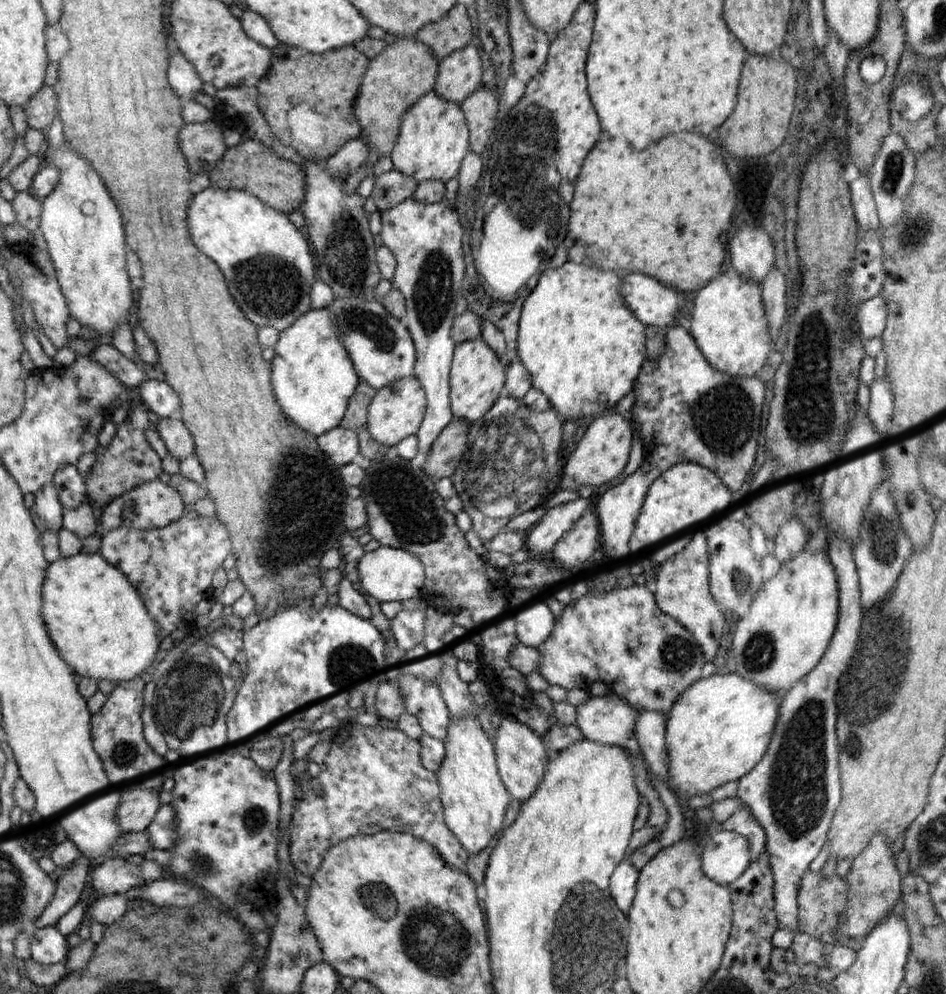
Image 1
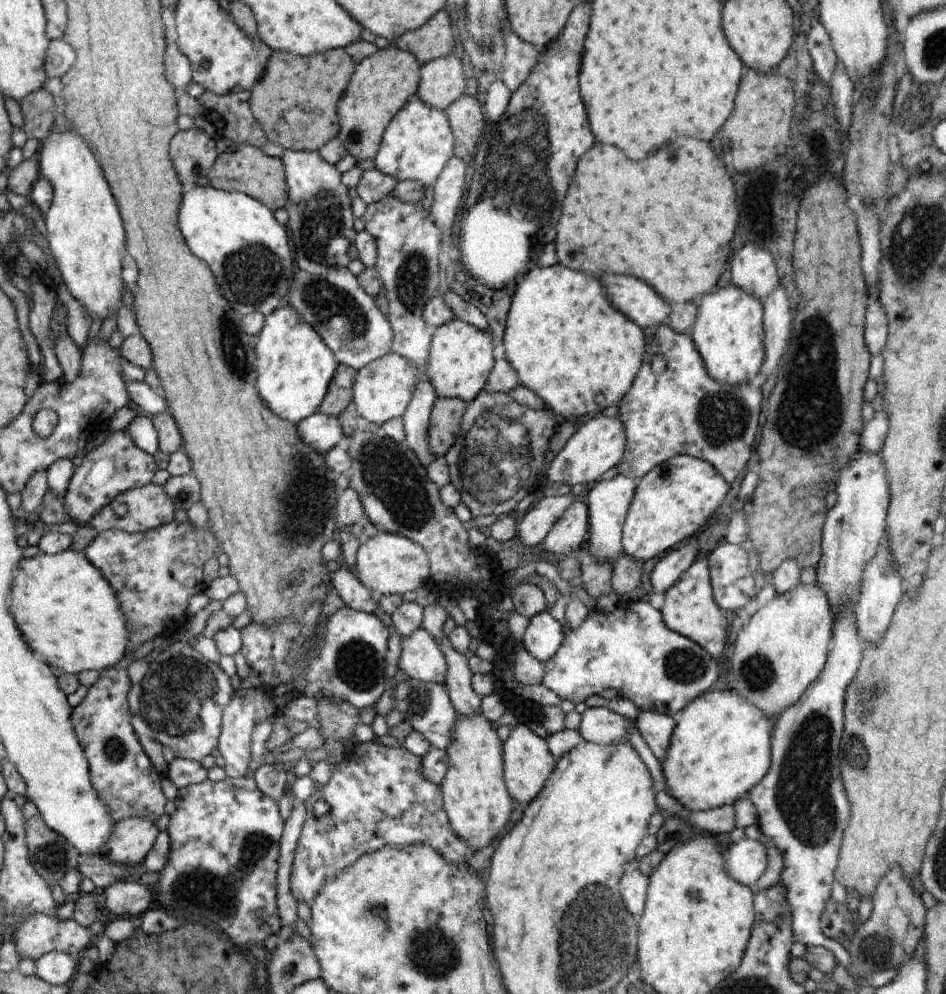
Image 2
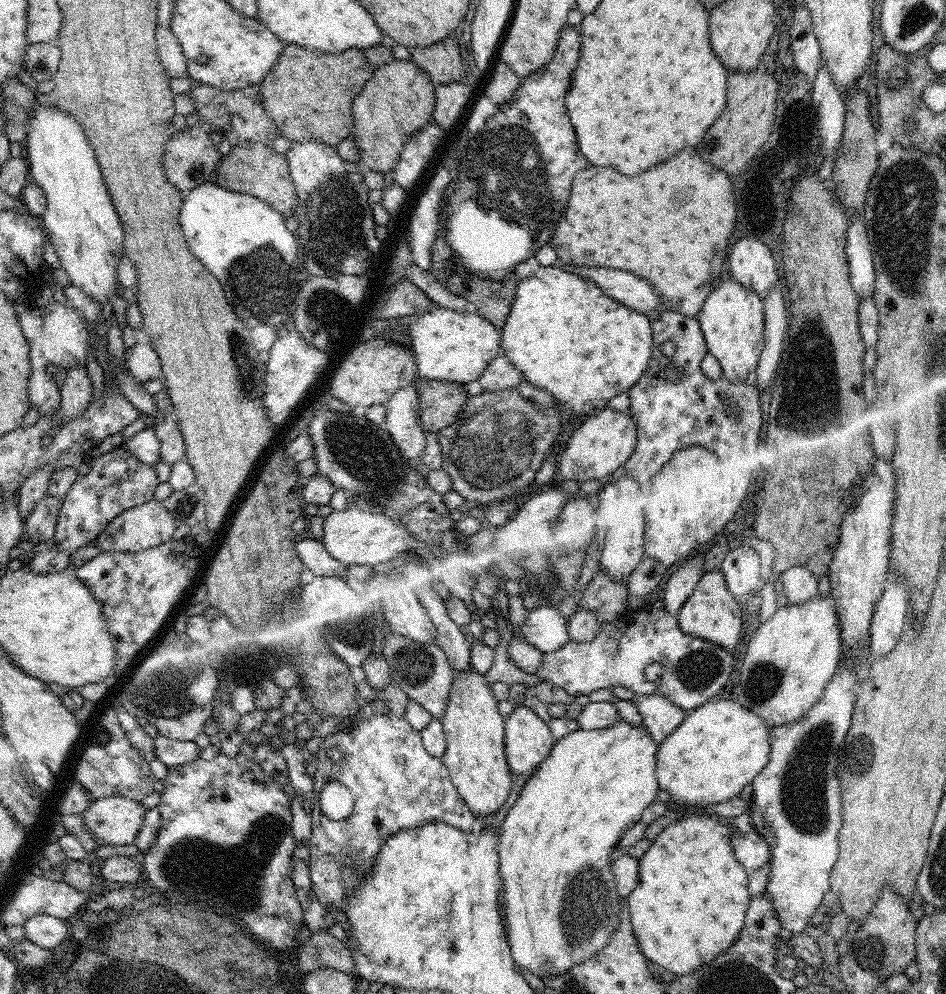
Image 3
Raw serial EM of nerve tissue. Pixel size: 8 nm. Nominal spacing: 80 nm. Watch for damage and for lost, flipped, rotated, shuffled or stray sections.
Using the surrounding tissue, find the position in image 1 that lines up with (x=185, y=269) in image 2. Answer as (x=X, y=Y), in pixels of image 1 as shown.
(x=189, y=268)

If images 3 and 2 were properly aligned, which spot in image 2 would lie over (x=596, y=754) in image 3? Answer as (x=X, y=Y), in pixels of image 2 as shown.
(x=595, y=767)

